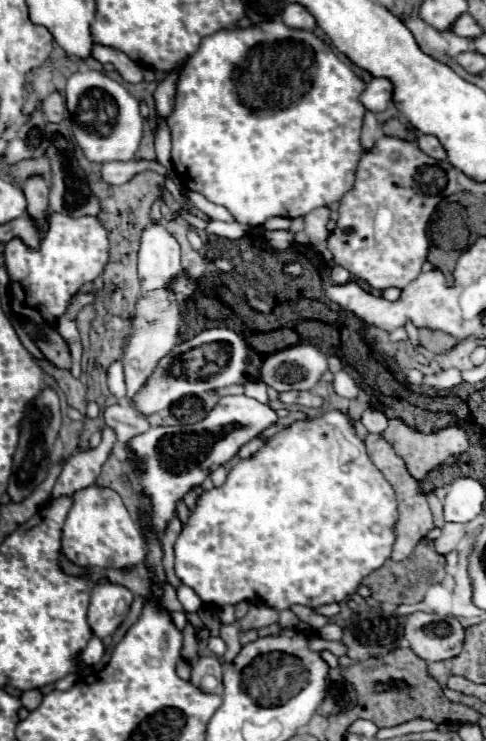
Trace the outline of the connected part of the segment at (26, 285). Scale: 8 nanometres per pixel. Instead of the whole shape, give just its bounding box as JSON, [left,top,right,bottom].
[5,214,109,326]

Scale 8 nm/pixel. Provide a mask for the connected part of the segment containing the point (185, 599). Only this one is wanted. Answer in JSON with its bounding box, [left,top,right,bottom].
[177,586,203,612]

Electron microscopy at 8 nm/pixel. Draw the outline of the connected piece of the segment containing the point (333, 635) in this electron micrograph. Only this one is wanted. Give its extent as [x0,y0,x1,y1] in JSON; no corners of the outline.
[315,624,341,640]

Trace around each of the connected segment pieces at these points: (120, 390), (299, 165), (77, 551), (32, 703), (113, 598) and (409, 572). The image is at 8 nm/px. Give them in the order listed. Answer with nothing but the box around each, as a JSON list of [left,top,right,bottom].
[[107,360,125,400],[167,20,365,226],[61,484,147,568],[21,690,43,710],[87,582,133,636],[363,538,445,604]]

